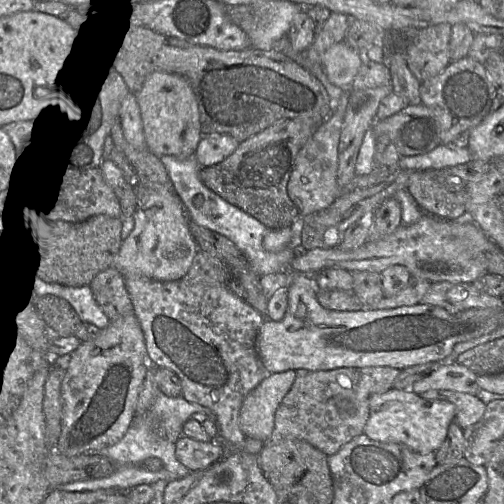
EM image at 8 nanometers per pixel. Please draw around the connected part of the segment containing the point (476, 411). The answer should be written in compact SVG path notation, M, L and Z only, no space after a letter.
M428 390L420 396L453 403L456 406L455 421L462 429L477 423L485 413L486 404L476 395L451 390Z

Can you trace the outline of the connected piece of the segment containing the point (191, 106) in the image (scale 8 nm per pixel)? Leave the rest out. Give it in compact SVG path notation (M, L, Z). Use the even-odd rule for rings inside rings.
M156 71L144 81L136 94L144 136L149 151L161 157L171 155L185 158L194 154L201 133L199 109L189 81L179 74Z

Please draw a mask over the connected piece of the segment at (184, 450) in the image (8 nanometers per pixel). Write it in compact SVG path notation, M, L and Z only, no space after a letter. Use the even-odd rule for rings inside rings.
M185 435L175 443L175 456L191 472L206 470L226 453L219 442L201 442Z

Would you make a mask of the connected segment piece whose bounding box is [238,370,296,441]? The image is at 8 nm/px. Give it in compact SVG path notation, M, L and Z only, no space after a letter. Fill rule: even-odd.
M296 371L270 373L244 399L239 427L249 438L267 441L274 429L275 412L296 378Z

